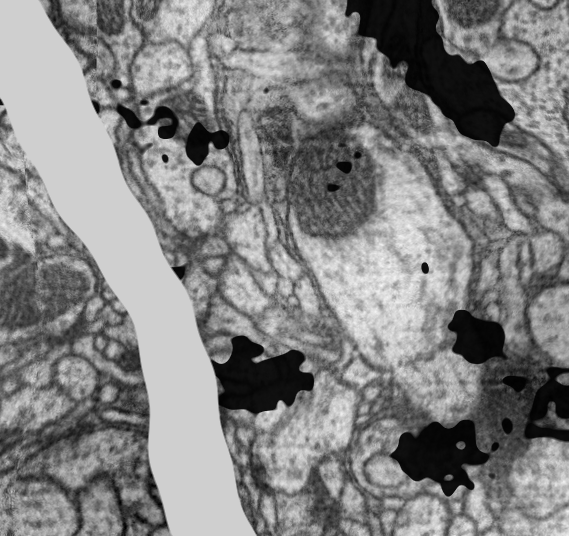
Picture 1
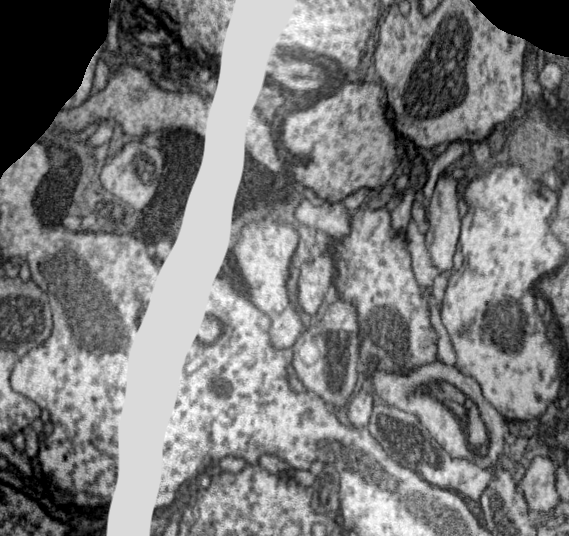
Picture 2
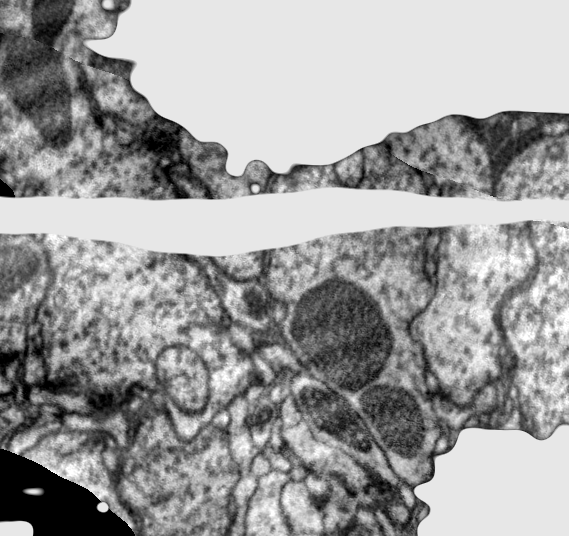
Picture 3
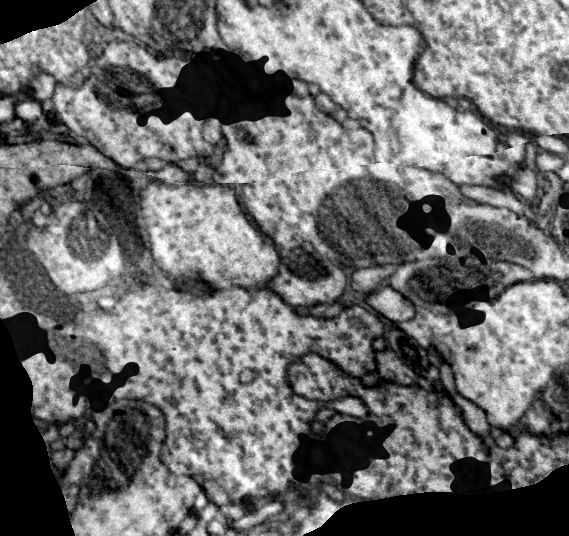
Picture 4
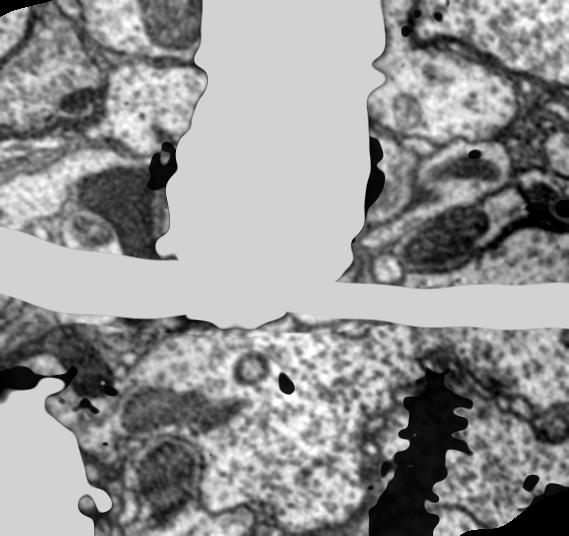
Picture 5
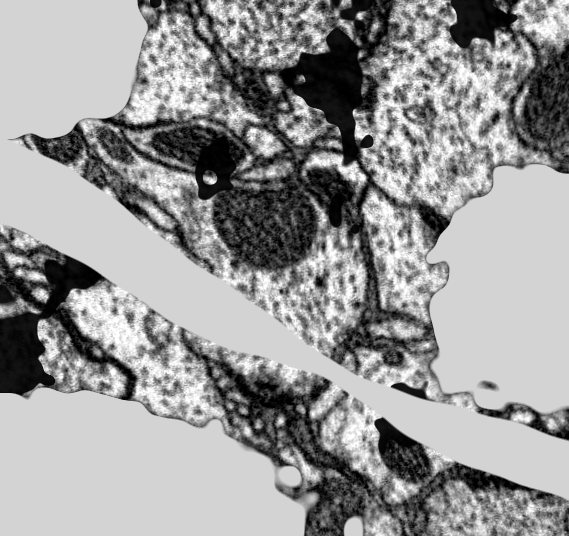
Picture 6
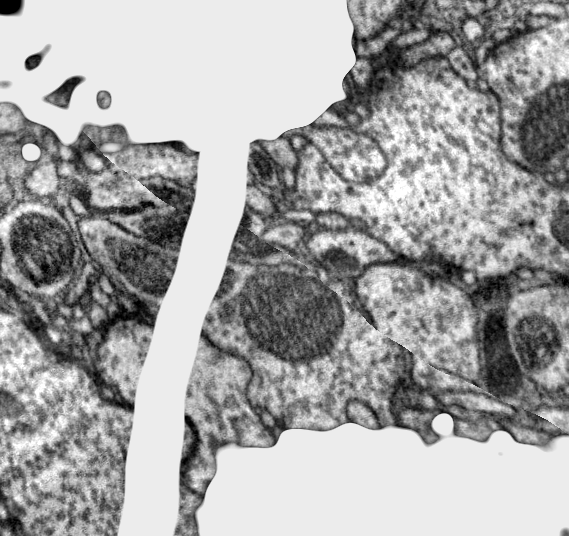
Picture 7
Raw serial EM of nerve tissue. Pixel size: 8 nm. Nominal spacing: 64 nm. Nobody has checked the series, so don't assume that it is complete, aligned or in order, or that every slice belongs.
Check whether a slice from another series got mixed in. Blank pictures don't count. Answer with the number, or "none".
1

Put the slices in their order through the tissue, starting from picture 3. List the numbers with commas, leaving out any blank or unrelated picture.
3, 7, 4, 6, 5, 2

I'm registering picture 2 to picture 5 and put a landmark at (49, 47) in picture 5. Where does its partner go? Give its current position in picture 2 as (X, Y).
(343, 10)

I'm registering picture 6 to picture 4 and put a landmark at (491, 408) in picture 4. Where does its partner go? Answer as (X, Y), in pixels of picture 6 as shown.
(191, 29)

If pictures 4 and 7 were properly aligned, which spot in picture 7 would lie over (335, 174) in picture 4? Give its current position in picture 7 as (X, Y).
(313, 369)

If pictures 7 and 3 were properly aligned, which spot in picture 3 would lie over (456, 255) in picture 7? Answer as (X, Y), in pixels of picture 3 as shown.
(163, 187)

